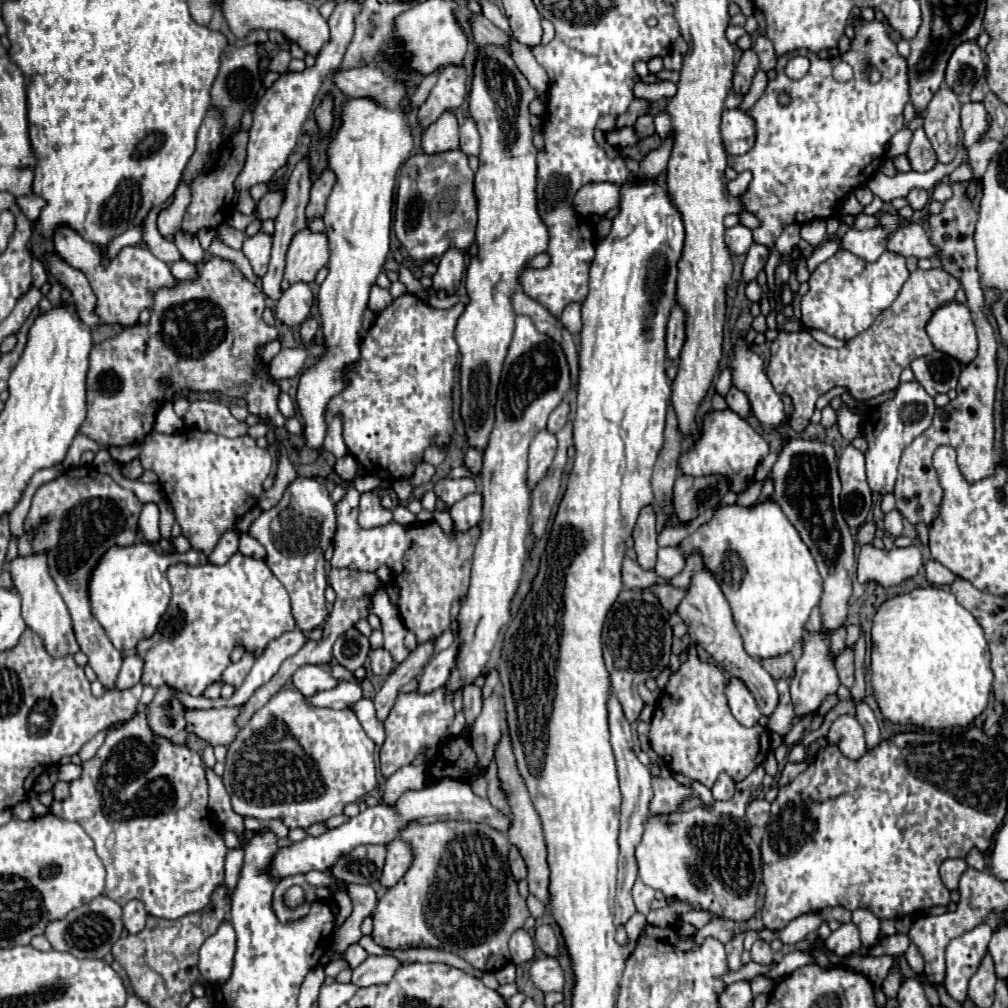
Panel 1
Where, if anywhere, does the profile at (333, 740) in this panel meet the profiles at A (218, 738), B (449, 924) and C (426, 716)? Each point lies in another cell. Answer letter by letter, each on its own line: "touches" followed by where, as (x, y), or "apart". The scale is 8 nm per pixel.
A: touches (235, 736)
B: apart
C: touches (377, 765)

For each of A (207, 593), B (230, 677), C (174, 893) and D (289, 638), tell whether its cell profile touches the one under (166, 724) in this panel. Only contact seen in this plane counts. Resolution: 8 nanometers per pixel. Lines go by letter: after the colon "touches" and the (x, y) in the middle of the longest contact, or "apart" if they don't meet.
A: touches (169, 685)
B: apart
C: touches (160, 735)
D: touches (180, 701)

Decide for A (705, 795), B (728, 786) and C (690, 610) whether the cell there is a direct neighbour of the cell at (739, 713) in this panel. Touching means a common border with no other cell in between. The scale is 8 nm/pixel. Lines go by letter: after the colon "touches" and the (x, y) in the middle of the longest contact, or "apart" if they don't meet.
A: apart
B: apart
C: touches (749, 691)

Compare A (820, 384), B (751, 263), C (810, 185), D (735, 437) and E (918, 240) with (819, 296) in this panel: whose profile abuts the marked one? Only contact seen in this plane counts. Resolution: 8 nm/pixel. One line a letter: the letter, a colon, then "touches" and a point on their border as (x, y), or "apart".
A: touches (881, 310)
B: apart
C: apart
D: apart
E: touches (900, 253)

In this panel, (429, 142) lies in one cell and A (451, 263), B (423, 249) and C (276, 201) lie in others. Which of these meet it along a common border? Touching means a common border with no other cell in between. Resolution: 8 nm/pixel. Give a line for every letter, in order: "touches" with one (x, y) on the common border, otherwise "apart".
A: apart
B: touches (437, 153)
C: apart

